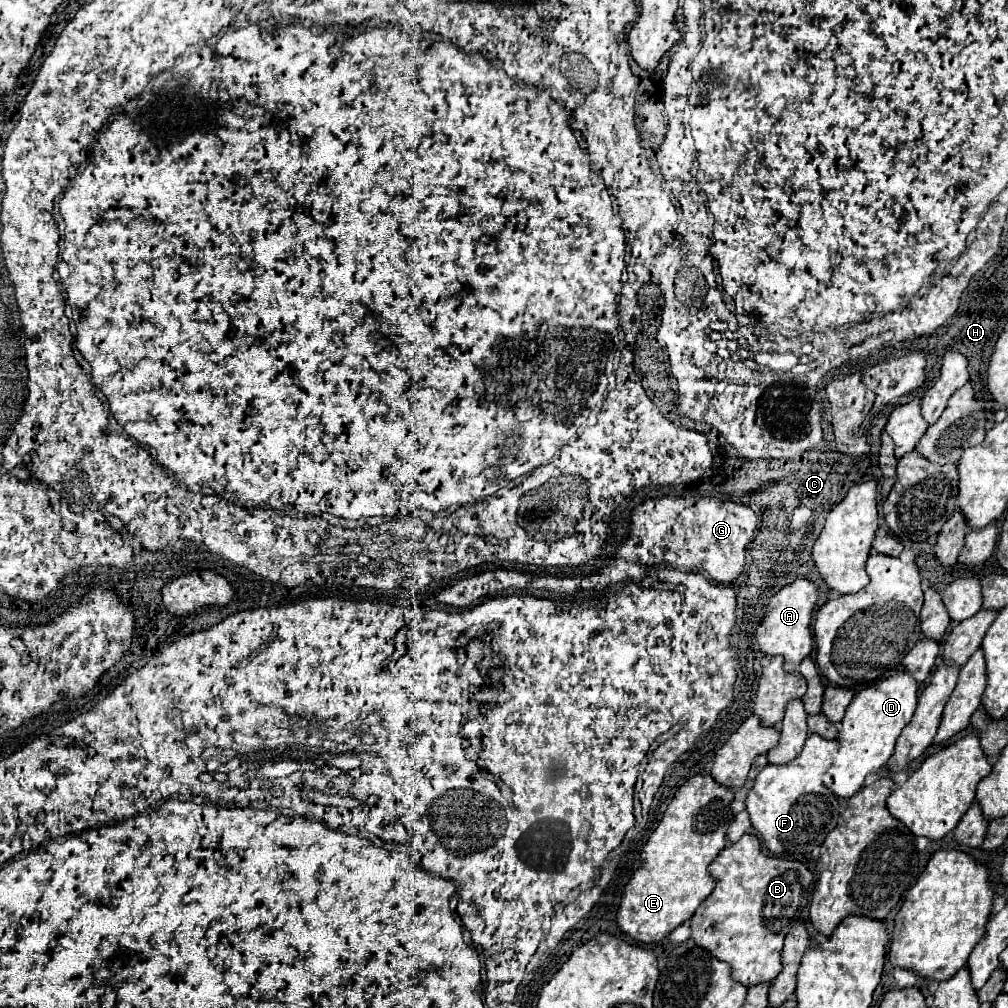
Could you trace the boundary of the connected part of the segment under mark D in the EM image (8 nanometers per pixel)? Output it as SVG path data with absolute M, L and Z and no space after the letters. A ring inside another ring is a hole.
M904 670L860 690L848 706L846 716L838 724L836 738L840 740L840 750L836 752L832 766L824 774L824 784L840 798L854 796L864 786L864 778L880 770L890 760L900 732L908 726L916 712L916 704L918 684L914 676Z

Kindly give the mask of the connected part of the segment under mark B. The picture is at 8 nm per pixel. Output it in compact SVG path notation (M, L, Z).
M744 834L738 842L726 846L714 858L708 870L718 880L718 884L712 894L698 906L690 920L692 938L698 946L710 950L718 960L728 962L732 966L732 976L738 982L746 986L772 982L780 974L780 952L784 948L784 936L790 932L794 920L804 916L804 910L808 910L808 904L812 902L812 892L816 886L814 872L804 862L770 856L754 834Z

